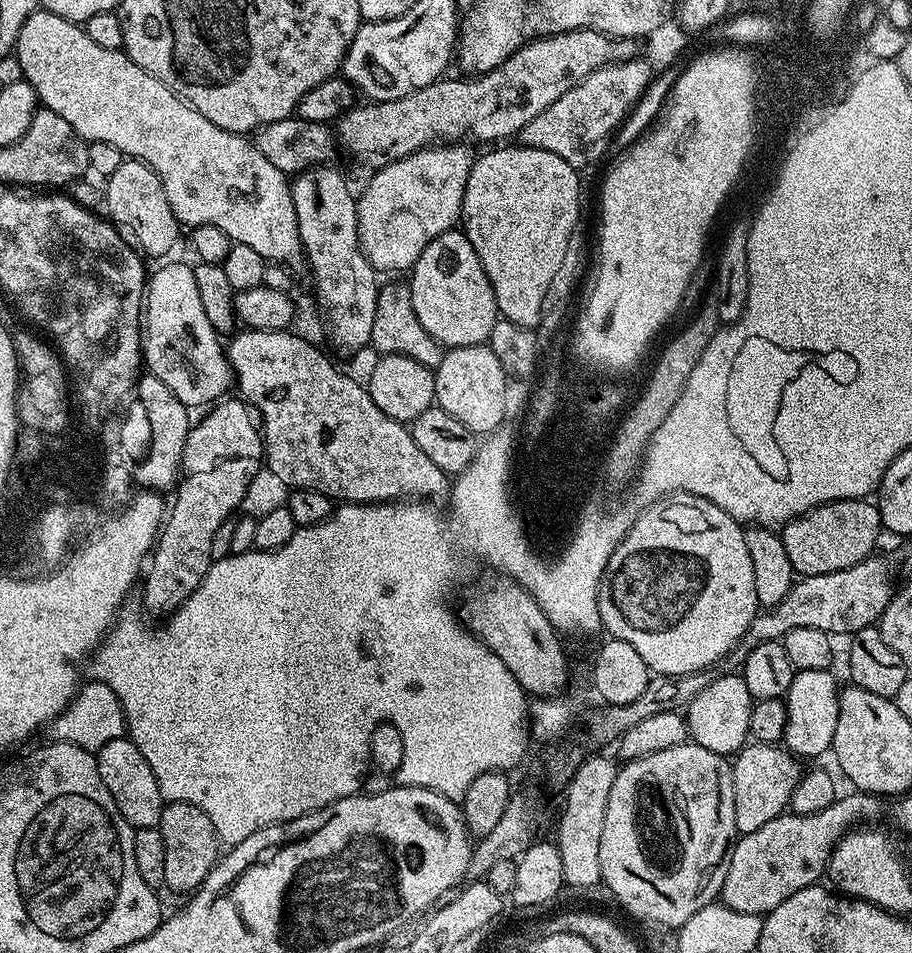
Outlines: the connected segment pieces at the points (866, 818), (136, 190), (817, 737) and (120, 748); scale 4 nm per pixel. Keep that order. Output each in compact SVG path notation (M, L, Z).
M858 790L849 793L839 795L834 803L815 814L786 812L758 830L743 833L729 851L721 901L740 913L764 916L791 894L817 883L827 871L829 858L841 837L854 827L876 821L882 814L883 801L879 797Z
M126 158L118 170L114 170L112 176L107 177L104 188L104 200L108 203L107 219L115 224L120 230L120 237L137 252L148 256L164 256L176 244L176 239L180 236L182 225L177 220L174 210L170 210L170 202L166 202L166 190L164 184L154 174L154 170L149 164L144 164L140 160Z
M829 669L806 670L796 672L792 677L792 685L788 687L786 703L786 730L783 747L793 756L820 756L827 753L834 742L834 730L838 727L838 710L840 709L841 685L836 685L833 673Z
M121 738L106 742L106 746L95 753L95 758L98 762L98 774L102 774L102 782L106 782L106 790L110 790L114 806L118 806L128 825L133 830L157 827L166 802L158 790L158 778L154 778L154 770L150 770L150 762L142 758L142 750L138 750L132 740Z

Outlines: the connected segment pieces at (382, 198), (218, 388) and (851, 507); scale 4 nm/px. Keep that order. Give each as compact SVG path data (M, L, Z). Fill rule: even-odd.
M440 142L435 146L427 146L418 149L416 152L409 154L409 156L392 160L386 165L377 167L372 177L368 180L368 185L365 186L361 192L358 192L357 206L357 238L360 240L360 249L365 258L372 263L373 268L379 270L381 273L388 272L393 268L394 271L400 272L411 269L412 265L416 263L416 259L422 254L422 250L426 250L426 246L430 242L434 242L434 238L438 238L438 234L443 232L453 231L457 227L458 221L461 219L464 210L464 195L466 194L466 178L470 178L470 170L472 169L472 161L474 159L474 152L466 146L464 142Z
M191 263L164 264L153 276L151 273L146 284L146 315L142 320L142 360L151 375L166 382L166 386L178 394L180 401L189 406L208 406L219 401L227 393L224 391L228 384L230 388L233 383L234 377L221 333L210 326L210 318L206 318L206 310L202 310L202 298L198 294L196 274Z
M871 499L832 500L829 504L819 504L811 508L803 516L788 521L779 533L782 546L786 546L786 558L790 558L790 566L797 577L817 576L818 574L834 574L838 570L846 570L877 551L876 539L882 533L879 507Z

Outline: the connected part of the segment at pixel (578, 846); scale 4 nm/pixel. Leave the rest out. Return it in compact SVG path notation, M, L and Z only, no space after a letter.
M604 754L585 755L584 761L576 767L576 773L567 777L568 789L564 792L564 813L556 828L554 843L560 851L563 883L569 889L592 888L601 883L598 846L602 846L602 826L606 823L606 802L610 802L610 789L618 771L615 759Z

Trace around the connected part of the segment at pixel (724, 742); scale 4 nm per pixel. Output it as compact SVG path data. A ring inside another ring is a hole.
M717 675L710 686L706 686L706 690L702 690L702 694L698 694L698 698L694 698L694 702L687 706L686 719L691 743L706 750L714 750L714 754L725 758L739 752L750 736L748 727L753 703L750 690L746 690L743 675Z

